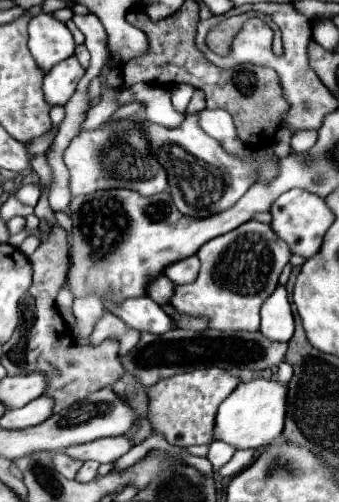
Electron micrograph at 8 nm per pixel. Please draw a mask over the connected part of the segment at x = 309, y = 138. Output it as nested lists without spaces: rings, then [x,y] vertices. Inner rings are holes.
[[[302,129],[302,131],[298,131],[298,135],[294,135],[294,139],[292,139],[292,151],[296,151],[296,153],[306,153],[306,151],[316,143],[316,139],[318,139],[318,133],[316,133],[316,131],[306,131],[306,129]]]

